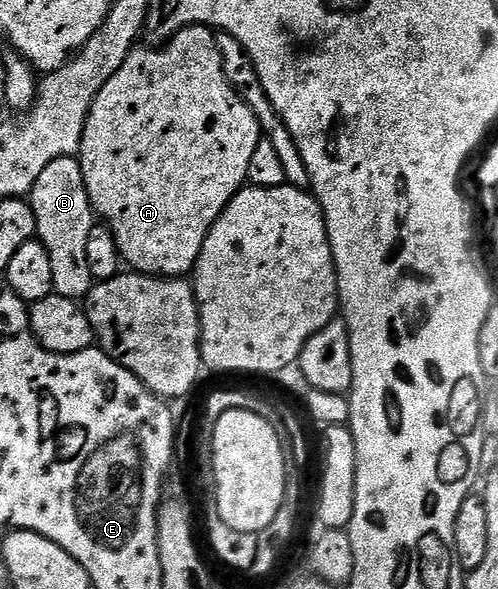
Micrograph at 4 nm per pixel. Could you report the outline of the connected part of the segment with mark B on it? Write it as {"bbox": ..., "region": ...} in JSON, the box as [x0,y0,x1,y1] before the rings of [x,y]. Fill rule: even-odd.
{"bbox":[29,156,95,301],"region":[[[65,156],[49,162],[30,190],[29,203],[34,212],[36,237],[49,251],[52,291],[73,301],[84,299],[95,284],[86,258],[89,231],[95,227],[95,211],[78,157]]]}

